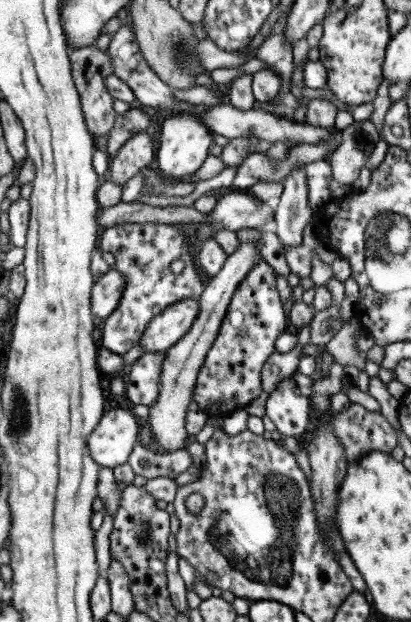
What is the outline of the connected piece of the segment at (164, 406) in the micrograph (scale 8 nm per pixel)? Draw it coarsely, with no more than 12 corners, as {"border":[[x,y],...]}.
{"border":[[241,241],[209,279],[189,329],[165,352],[152,448],[187,439],[196,375],[239,282],[261,259]]}

